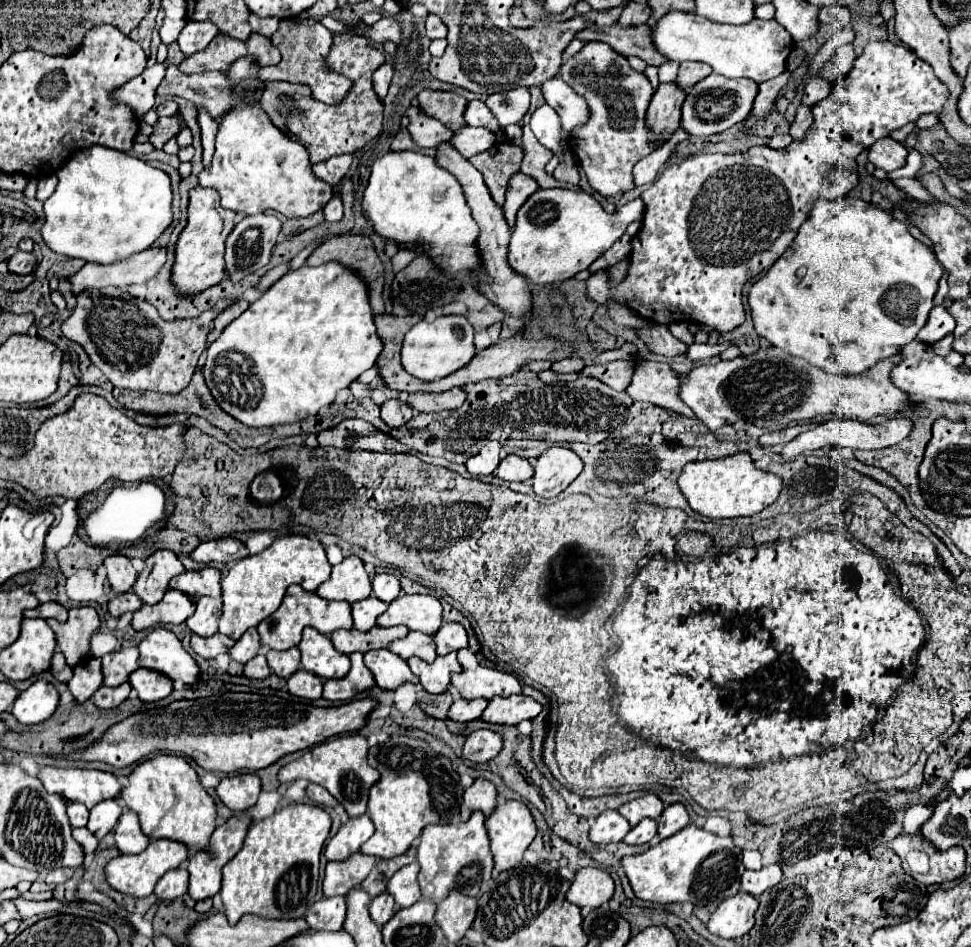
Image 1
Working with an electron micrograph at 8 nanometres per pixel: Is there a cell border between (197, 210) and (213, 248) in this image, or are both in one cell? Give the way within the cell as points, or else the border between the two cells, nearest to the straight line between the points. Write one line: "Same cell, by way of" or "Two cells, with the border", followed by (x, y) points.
Same cell, by way of (210, 226)

